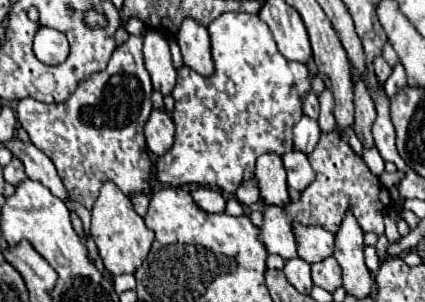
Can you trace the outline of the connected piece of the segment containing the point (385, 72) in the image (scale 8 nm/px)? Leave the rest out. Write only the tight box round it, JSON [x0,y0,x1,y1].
[373,56,393,84]

